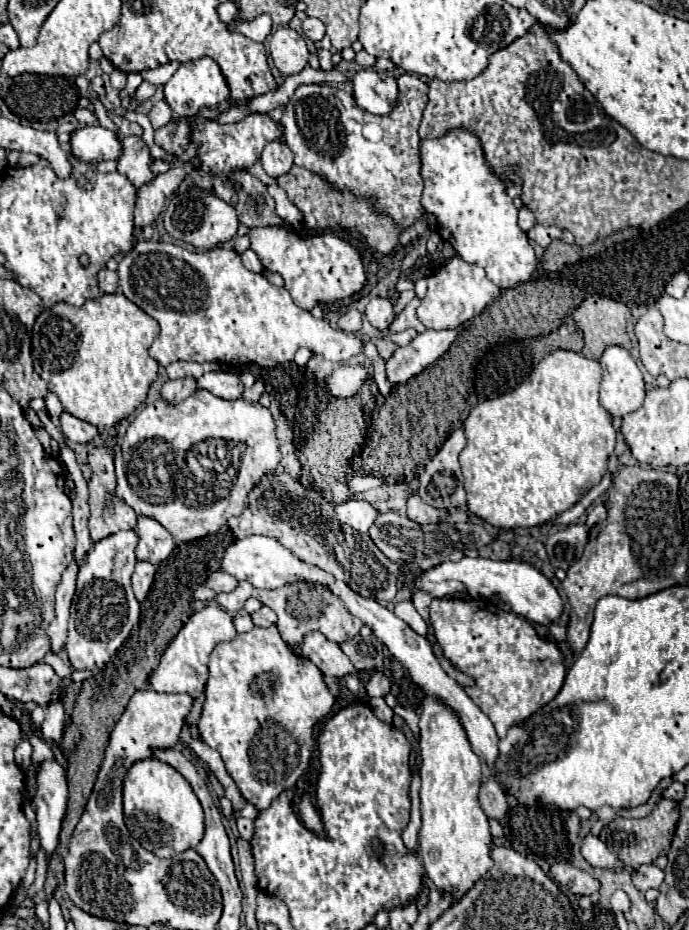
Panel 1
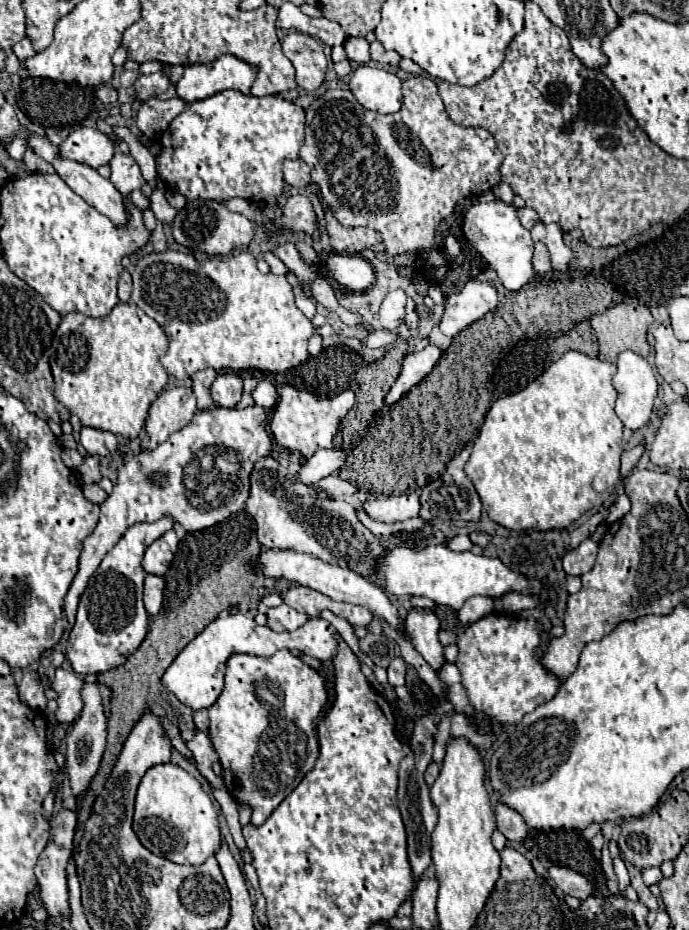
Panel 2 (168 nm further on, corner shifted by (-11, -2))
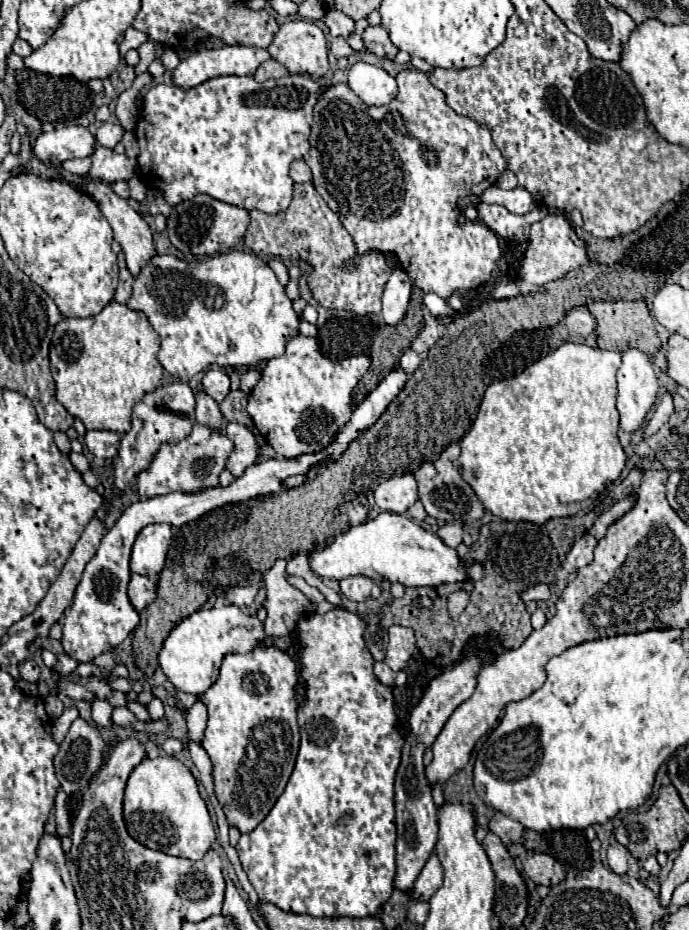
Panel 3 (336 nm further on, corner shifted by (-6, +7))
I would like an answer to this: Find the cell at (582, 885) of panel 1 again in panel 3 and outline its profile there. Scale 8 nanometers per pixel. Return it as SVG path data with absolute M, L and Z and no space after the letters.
M536 853L532 857L526 857L522 861L522 867L524 867L524 873L536 885L548 885L548 887L558 885L566 877L562 865L546 853Z

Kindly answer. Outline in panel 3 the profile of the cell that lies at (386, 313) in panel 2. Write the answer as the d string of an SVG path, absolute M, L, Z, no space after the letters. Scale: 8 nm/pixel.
M394 269L382 297L382 319L386 325L396 325L406 315L412 283L404 269Z

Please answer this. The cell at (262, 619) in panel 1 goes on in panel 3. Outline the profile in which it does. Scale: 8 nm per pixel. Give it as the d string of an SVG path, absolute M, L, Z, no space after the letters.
M278 559L264 575L266 587L266 611L268 617L264 621L264 635L266 639L290 635L294 625L306 611L310 609L310 601L304 597L302 591L292 587L286 581L286 559Z

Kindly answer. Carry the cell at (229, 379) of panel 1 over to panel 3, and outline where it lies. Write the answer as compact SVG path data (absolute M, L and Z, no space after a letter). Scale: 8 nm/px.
M210 369L202 377L202 387L216 403L220 403L230 391L230 379L222 369Z

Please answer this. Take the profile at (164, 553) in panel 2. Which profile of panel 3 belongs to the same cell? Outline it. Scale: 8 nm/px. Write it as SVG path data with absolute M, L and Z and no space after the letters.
M166 523L146 525L134 541L130 555L130 571L146 575L156 581L160 571L164 569L170 545L172 545L170 525Z

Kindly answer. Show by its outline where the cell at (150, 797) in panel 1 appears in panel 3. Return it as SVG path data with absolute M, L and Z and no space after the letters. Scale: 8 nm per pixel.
M176 757L144 759L128 777L124 789L124 823L138 843L148 849L192 861L202 859L216 841L206 803L198 793L196 779Z

